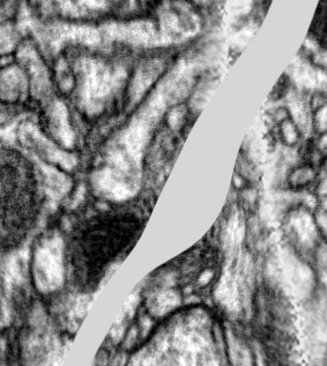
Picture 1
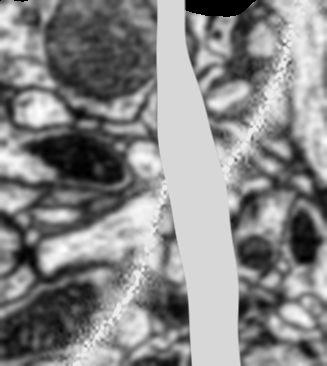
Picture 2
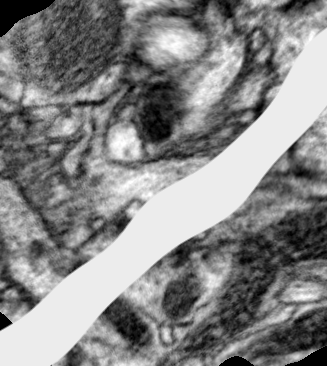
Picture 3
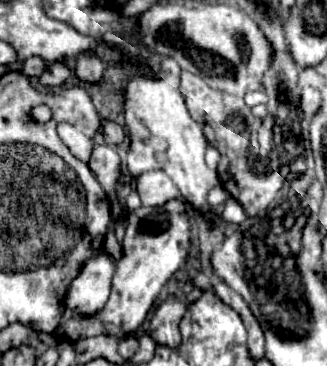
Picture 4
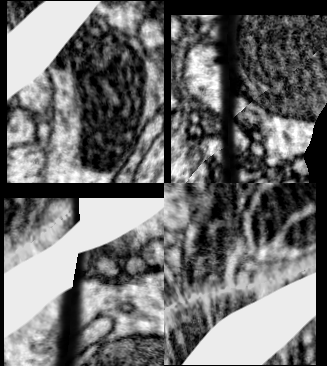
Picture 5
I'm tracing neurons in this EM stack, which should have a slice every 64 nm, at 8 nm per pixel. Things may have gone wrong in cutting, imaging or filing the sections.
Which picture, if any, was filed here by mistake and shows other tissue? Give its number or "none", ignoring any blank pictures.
none

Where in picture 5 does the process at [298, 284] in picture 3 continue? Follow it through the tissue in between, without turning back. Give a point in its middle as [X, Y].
[33, 95]

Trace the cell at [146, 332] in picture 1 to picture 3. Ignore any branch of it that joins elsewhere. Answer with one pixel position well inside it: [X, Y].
[263, 57]

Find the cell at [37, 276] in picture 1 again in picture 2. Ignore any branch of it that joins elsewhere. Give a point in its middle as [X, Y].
[32, 108]

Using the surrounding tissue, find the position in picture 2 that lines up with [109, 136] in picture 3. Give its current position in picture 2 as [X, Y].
[148, 148]

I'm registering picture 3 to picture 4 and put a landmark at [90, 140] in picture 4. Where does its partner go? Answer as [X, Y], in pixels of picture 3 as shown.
[51, 126]

